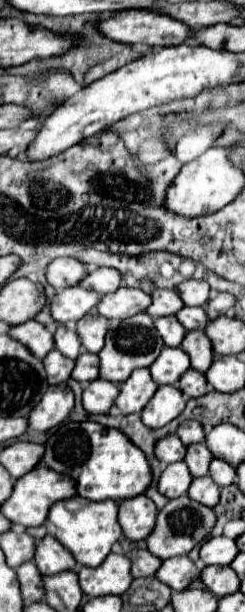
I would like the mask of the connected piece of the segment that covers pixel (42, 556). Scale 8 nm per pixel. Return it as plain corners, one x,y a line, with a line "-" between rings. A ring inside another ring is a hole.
46,536
38,542
34,562
44,576
54,576
74,568
78,570
78,562
72,556
72,552
68,552
54,536

